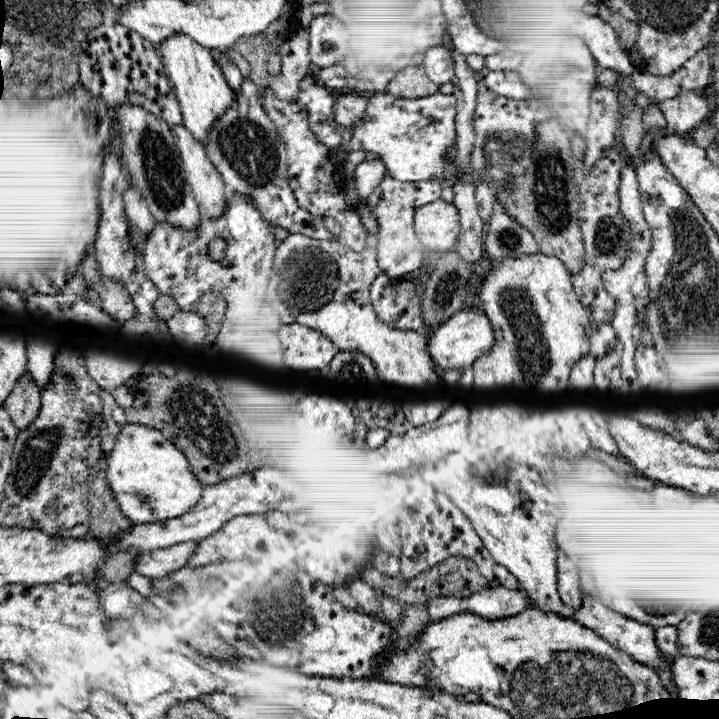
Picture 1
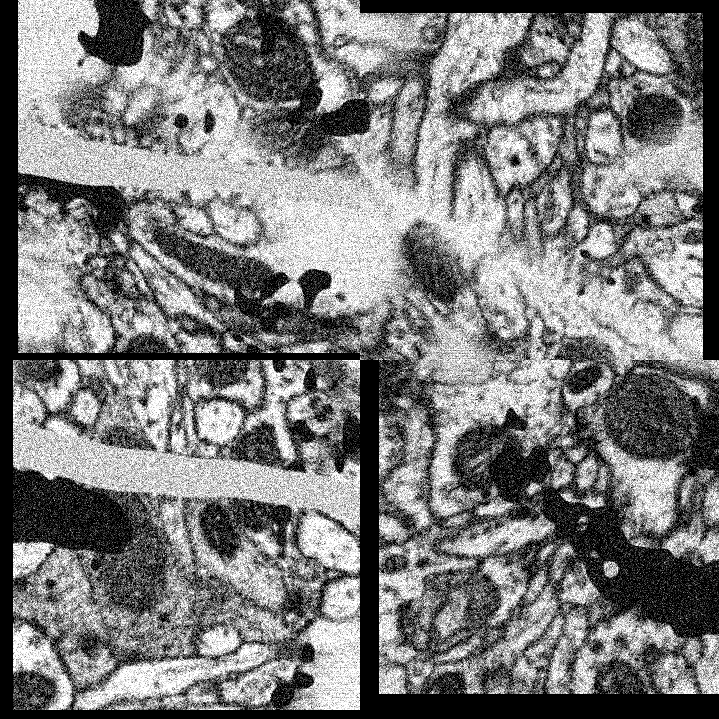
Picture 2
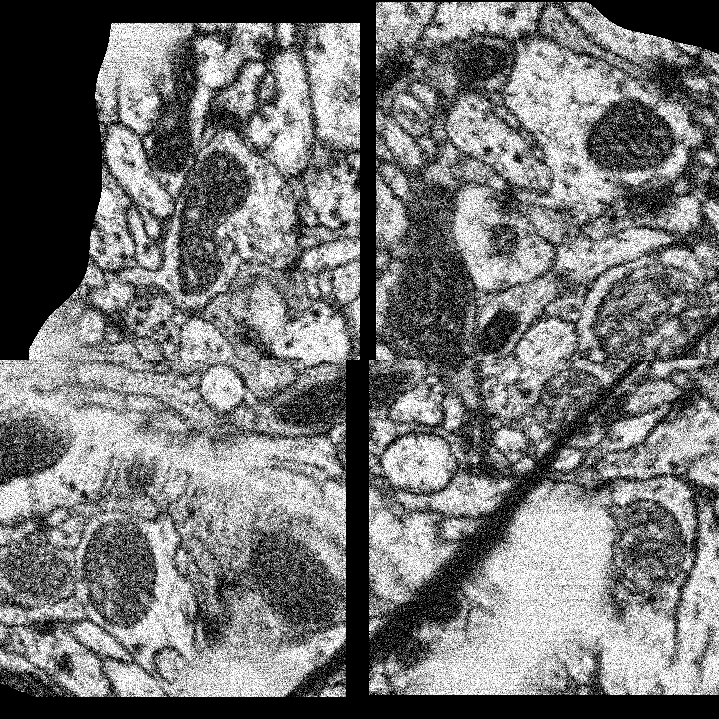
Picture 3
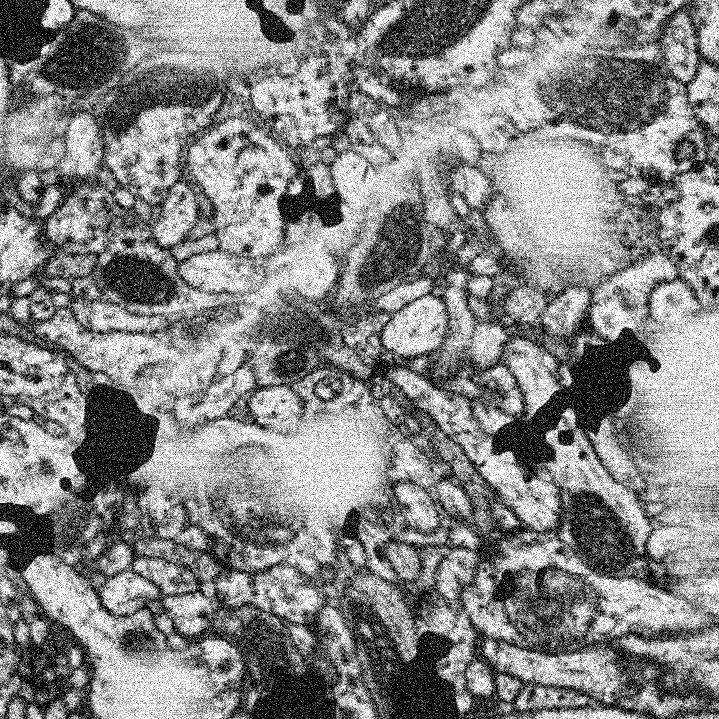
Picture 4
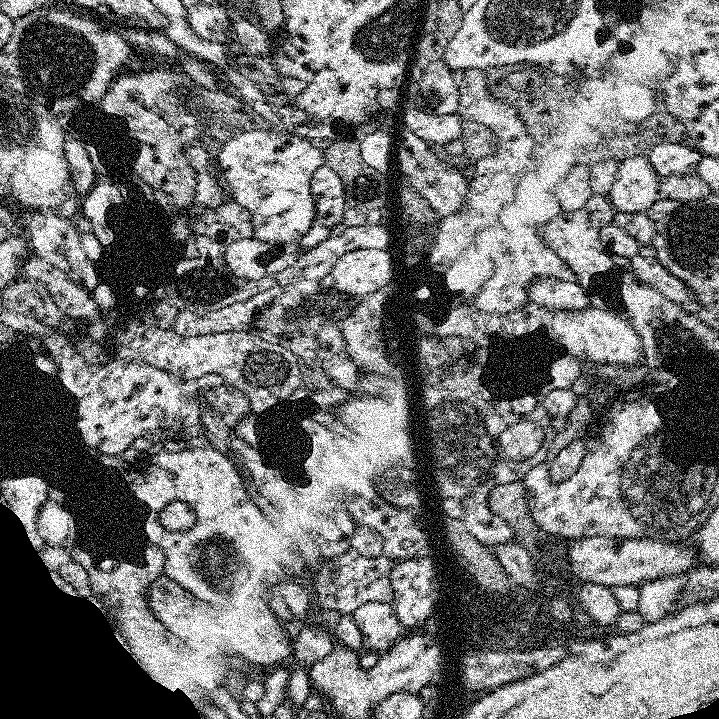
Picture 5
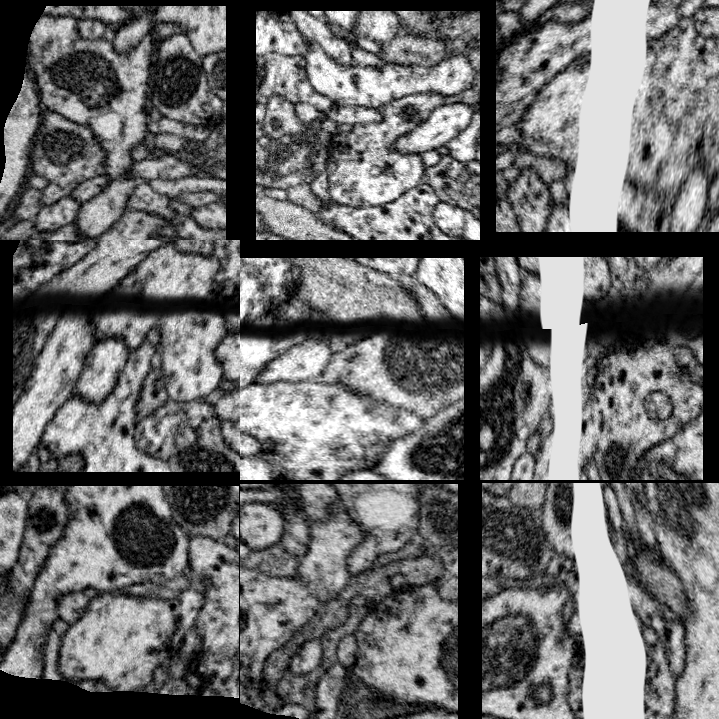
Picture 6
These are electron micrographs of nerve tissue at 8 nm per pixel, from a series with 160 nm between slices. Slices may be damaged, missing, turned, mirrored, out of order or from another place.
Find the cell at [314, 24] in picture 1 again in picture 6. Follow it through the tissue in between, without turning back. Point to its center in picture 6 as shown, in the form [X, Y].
[51, 217]

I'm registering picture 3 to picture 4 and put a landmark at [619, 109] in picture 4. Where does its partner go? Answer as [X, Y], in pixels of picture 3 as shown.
[131, 588]

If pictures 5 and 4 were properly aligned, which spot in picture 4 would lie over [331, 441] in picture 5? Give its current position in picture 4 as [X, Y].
[213, 422]

